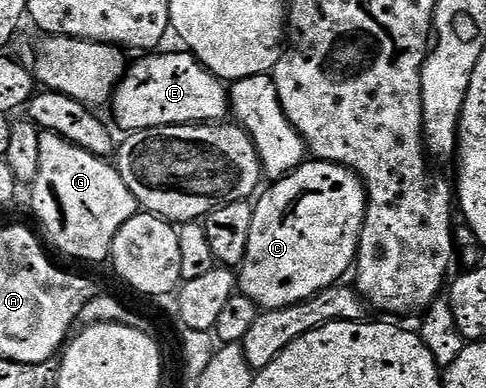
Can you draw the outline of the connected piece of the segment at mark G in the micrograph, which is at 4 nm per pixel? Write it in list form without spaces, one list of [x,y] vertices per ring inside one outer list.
[[[48,129],[42,130],[39,137],[39,173],[31,191],[33,211],[41,222],[43,235],[45,230],[44,238],[63,254],[85,263],[101,263],[104,259],[106,262],[119,229],[139,211],[137,199],[127,189],[127,181],[123,181],[108,158],[87,153],[87,149]]]

